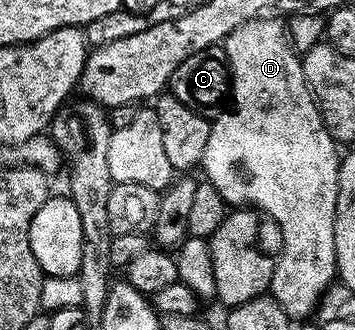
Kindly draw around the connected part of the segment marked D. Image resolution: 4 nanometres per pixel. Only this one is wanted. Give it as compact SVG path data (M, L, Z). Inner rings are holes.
M258 18L249 20L243 26L236 28L223 42L225 57L229 59L229 73L231 75L231 106L226 107L221 115L216 117L209 125L209 137L207 138L207 150L203 150L203 158L200 167L205 168L204 179L223 194L226 205L244 206L250 210L270 216L277 223L281 231L281 257L276 257L273 266L273 281L269 284L269 292L277 300L290 302L289 300L313 300L320 301L321 295L326 292L330 284L334 283L337 276L337 255L335 254L335 206L337 205L337 183L339 182L339 145L333 139L328 128L325 127L325 119L317 108L317 101L313 99L313 93L309 91L309 84L303 74L301 65L302 57L298 49L289 42L289 33L286 25L281 24L277 18Z

